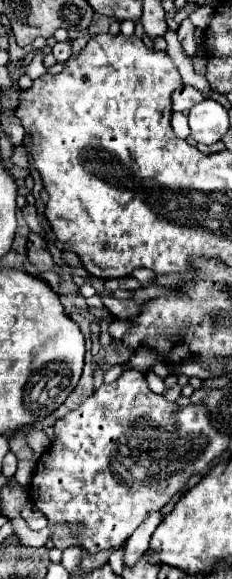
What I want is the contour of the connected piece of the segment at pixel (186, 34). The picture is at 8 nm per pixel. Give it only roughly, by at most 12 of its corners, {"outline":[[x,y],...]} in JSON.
{"outline":[[184,19],[178,27],[184,51],[190,57],[196,53],[194,23]]}

